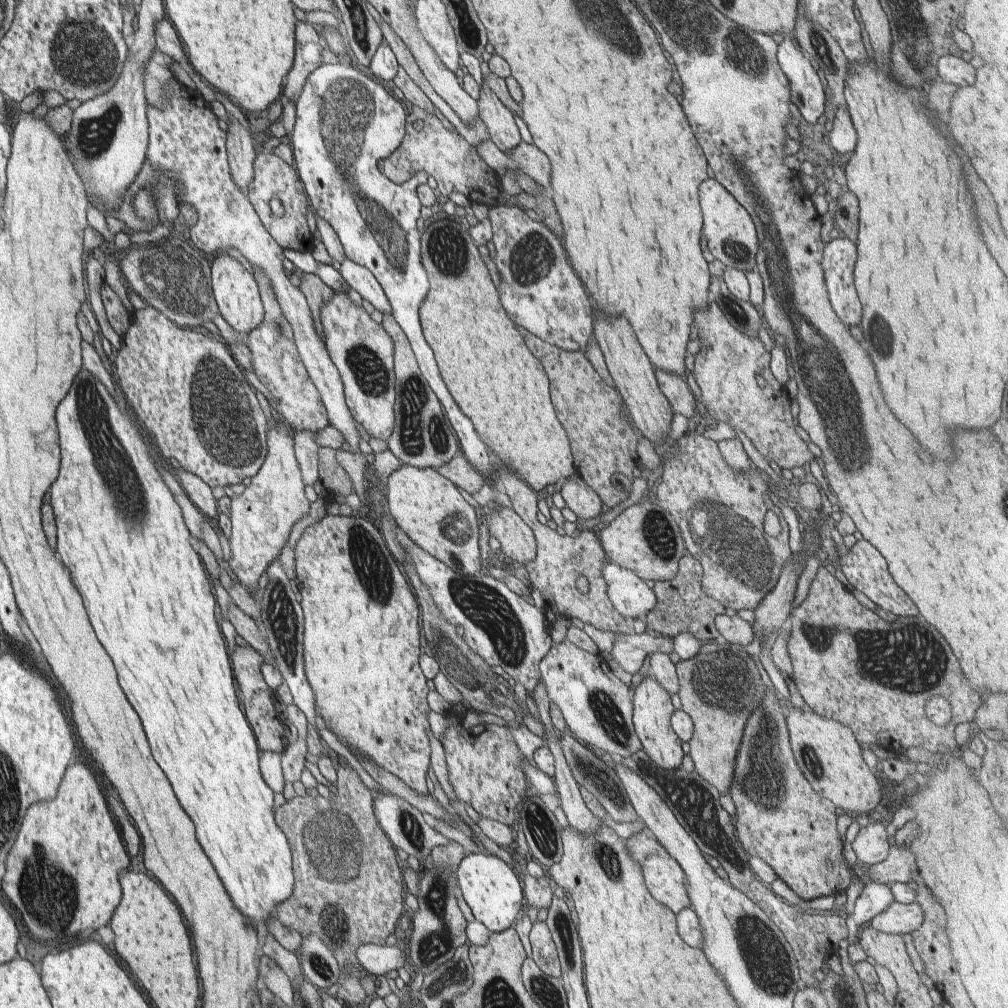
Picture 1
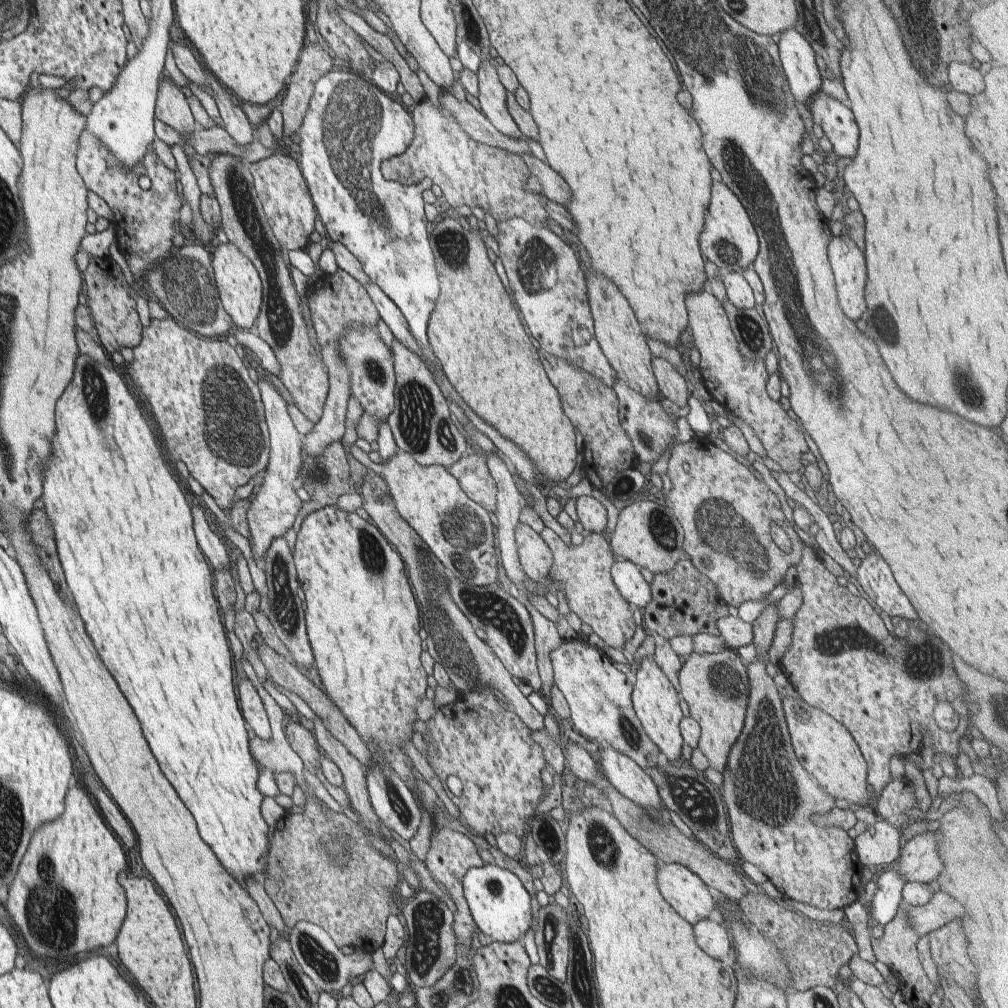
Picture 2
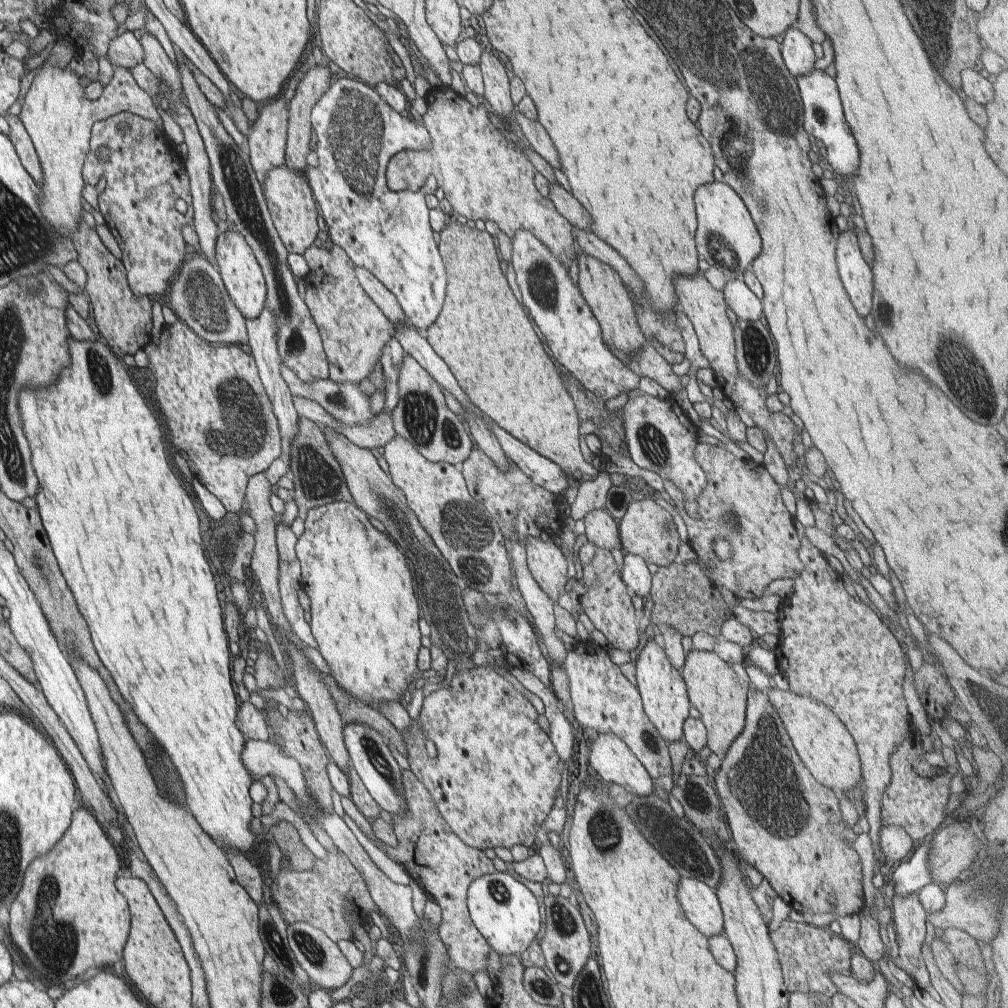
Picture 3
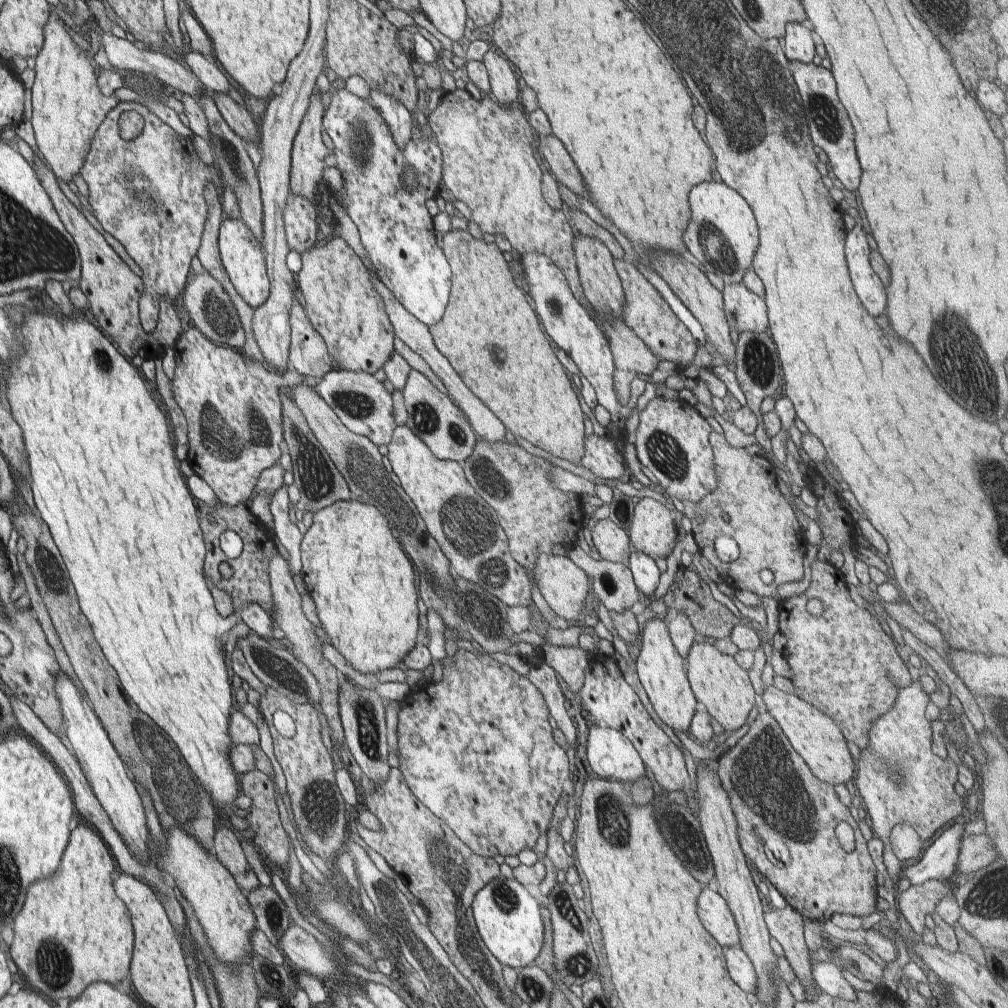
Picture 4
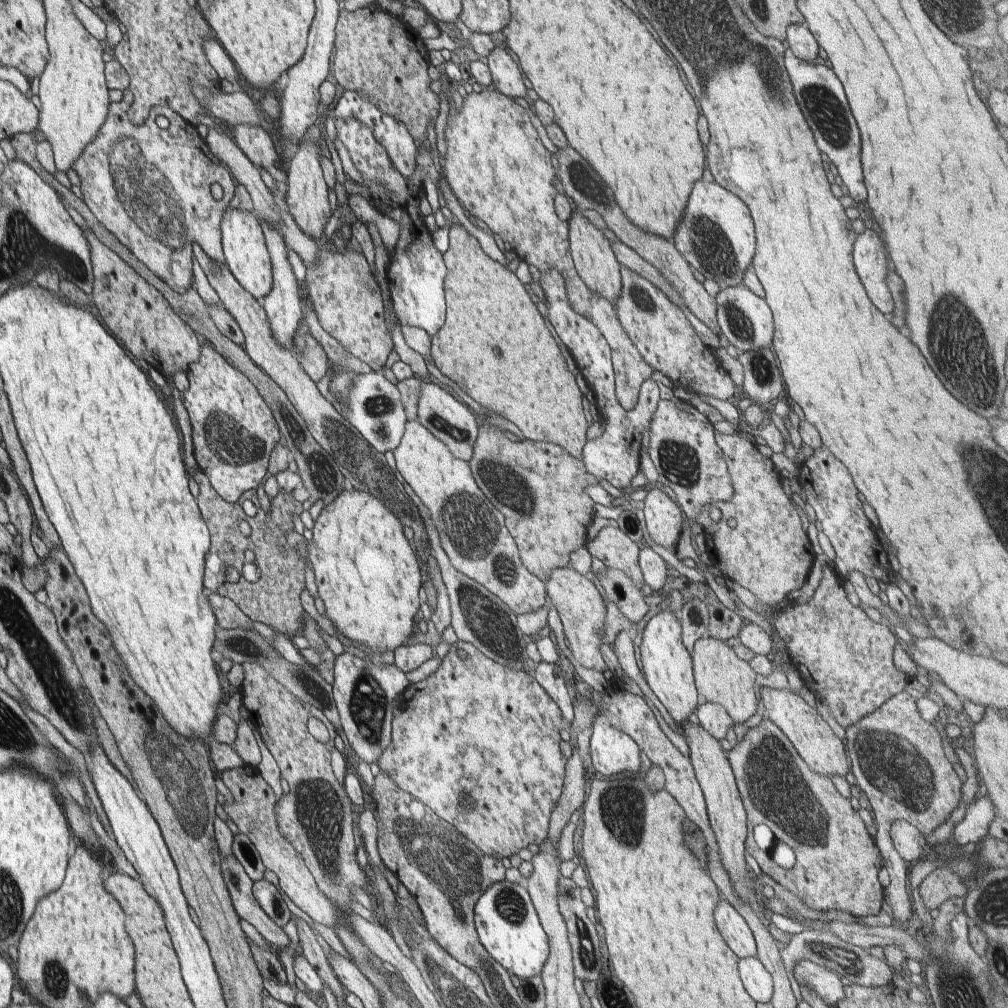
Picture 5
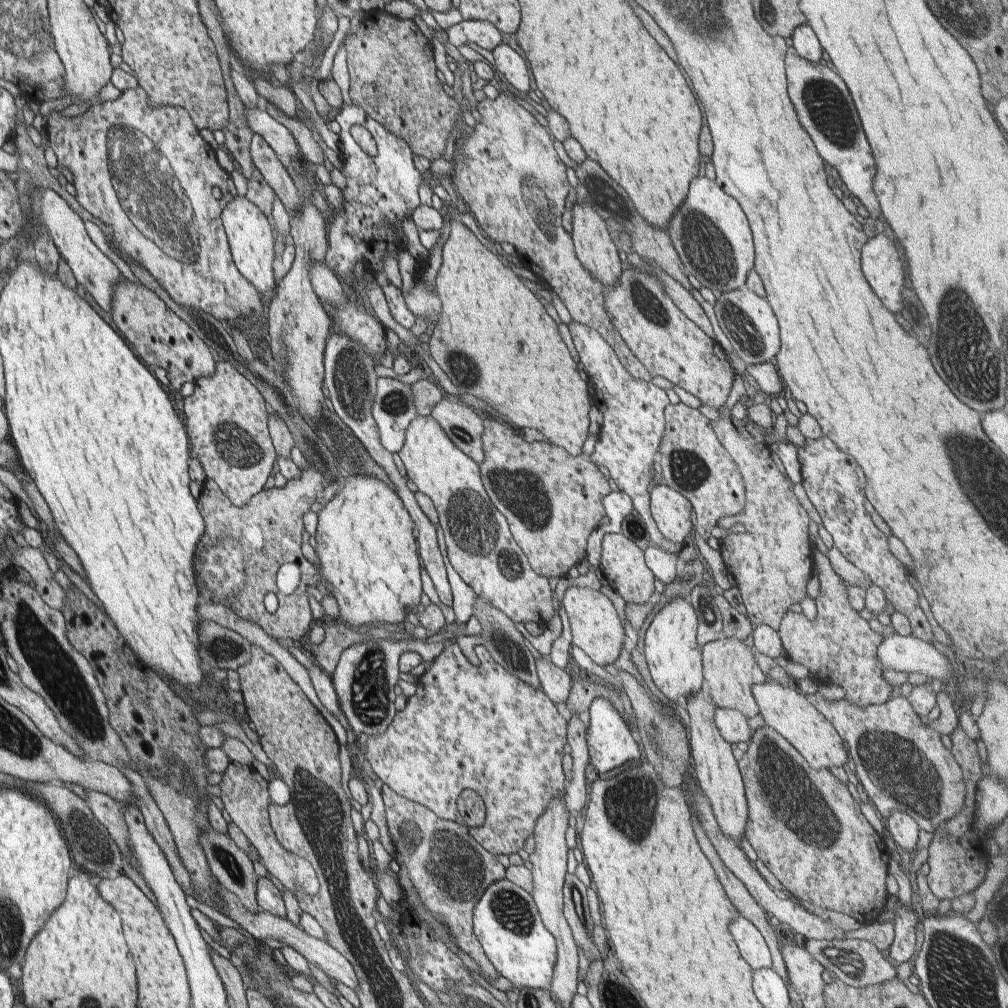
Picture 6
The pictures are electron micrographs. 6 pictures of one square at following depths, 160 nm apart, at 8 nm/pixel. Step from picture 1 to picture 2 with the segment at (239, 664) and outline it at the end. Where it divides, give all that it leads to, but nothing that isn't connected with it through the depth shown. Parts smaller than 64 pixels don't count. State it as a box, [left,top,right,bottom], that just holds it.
[238,678,271,740]

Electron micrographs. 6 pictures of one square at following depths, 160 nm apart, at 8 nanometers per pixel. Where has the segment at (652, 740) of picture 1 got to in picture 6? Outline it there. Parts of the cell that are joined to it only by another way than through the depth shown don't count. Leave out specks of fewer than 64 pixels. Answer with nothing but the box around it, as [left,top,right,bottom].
[644,599,704,703]

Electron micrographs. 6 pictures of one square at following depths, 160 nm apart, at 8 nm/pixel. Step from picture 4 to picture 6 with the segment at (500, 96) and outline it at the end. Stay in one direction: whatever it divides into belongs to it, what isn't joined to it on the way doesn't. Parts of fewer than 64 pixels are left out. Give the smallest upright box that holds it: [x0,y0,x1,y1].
[492,43,530,94]

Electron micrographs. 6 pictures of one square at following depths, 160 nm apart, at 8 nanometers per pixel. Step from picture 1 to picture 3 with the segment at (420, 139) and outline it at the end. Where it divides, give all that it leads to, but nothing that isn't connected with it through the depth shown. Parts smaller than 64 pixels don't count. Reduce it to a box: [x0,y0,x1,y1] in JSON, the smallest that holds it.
[385,87,580,271]

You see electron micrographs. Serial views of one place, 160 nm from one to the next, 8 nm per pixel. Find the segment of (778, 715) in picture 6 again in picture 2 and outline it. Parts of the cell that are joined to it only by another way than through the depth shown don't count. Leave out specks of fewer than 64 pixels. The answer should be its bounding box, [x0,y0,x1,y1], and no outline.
[782,696,873,808]

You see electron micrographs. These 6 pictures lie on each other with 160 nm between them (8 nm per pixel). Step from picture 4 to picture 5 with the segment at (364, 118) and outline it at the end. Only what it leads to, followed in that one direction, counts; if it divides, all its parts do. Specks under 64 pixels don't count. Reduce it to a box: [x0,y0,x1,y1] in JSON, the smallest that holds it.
[334,118,447,337]

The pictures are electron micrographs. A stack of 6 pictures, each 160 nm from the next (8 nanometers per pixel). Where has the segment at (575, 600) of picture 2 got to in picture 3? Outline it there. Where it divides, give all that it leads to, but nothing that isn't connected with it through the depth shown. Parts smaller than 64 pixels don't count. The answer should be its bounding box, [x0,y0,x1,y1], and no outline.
[580,548,640,688]

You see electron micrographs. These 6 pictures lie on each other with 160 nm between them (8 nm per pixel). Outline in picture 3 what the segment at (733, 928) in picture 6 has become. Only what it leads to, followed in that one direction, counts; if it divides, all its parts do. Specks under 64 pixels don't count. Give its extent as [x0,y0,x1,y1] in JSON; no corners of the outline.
[677,878,724,937]

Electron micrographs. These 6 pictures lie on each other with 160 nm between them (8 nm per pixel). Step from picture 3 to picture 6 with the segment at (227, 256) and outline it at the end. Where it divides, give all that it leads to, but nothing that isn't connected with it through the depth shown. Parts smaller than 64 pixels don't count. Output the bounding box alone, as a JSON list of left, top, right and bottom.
[221,196,279,296]

